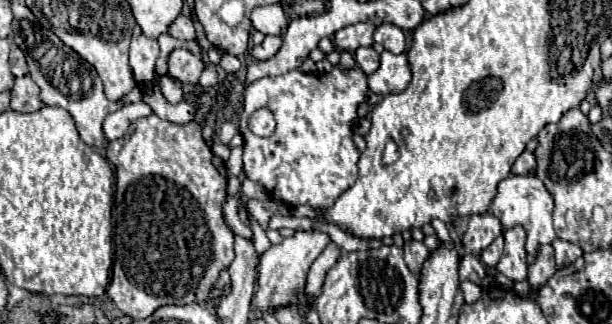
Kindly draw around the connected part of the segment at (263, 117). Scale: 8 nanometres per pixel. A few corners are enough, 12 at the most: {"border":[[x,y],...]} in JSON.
{"border":[[268,109],[256,111],[250,117],[250,131],[268,137],[262,127],[272,123]]}

